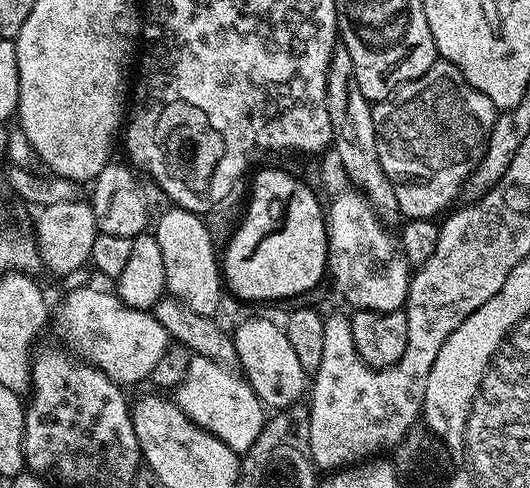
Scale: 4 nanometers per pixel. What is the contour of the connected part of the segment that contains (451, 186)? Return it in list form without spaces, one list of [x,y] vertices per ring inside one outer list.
[[[437,59],[436,63],[430,66],[430,70],[426,70],[426,74],[406,82],[387,100],[379,101],[372,112],[377,134],[378,158],[393,183],[401,217],[408,220],[431,220],[453,207],[452,199],[461,195],[465,178],[480,165],[486,154],[490,130],[494,130],[498,115],[498,110],[490,102],[490,98],[474,90],[474,86],[470,86],[466,78],[462,78],[462,70],[458,70],[458,66],[442,59]]]

